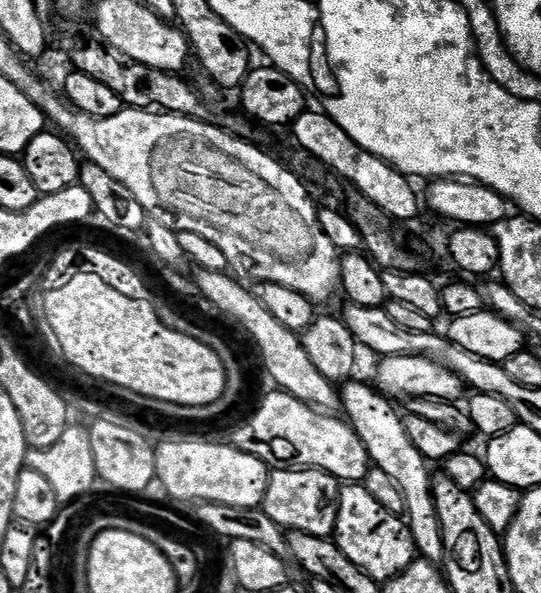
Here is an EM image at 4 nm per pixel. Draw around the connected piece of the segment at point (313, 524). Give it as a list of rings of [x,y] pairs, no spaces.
[[[280,466],[269,475],[264,503],[266,514],[288,532],[302,532],[315,536],[331,537],[338,522],[338,502],[342,484],[329,472],[317,468]]]

